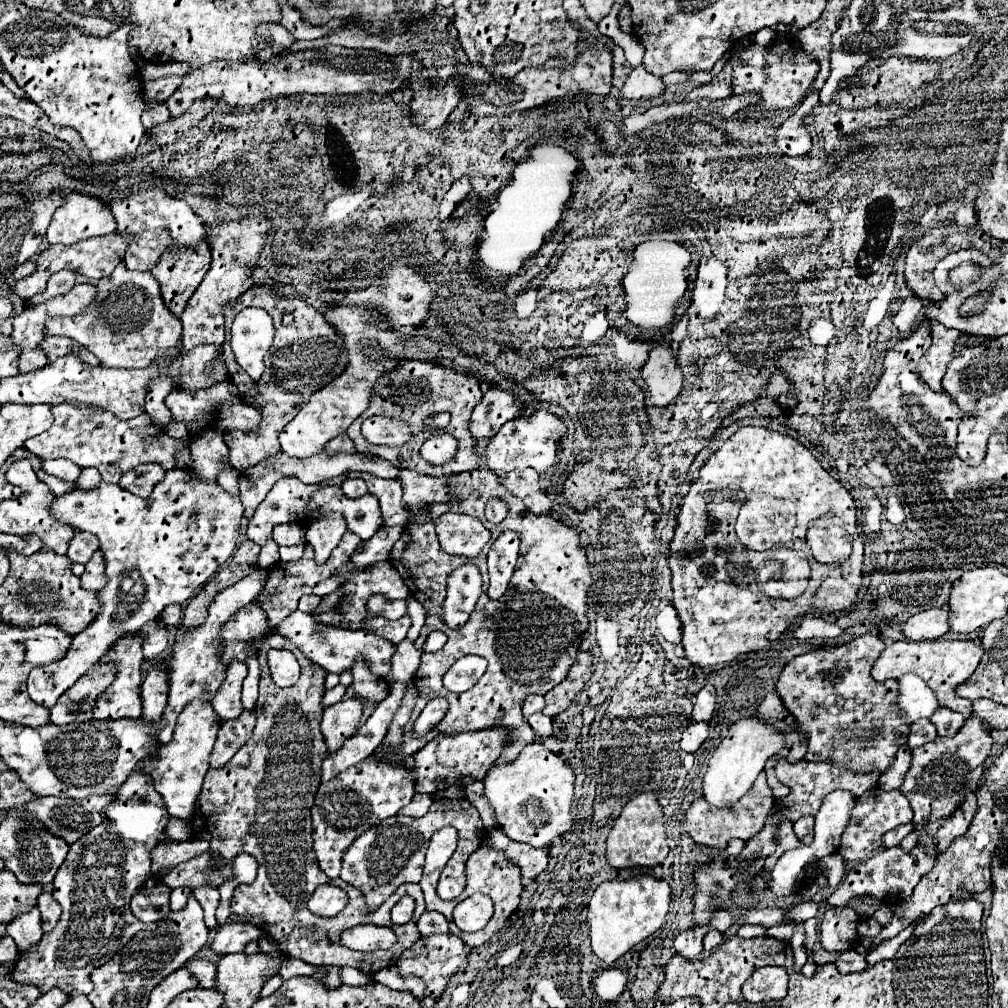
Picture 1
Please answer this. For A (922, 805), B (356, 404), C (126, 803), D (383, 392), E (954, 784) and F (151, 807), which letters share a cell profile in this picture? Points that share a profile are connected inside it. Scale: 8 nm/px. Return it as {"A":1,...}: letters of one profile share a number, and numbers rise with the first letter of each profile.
{"A":1,"B":2,"C":3,"D":4,"E":1,"F":3}

